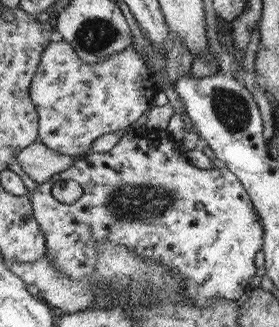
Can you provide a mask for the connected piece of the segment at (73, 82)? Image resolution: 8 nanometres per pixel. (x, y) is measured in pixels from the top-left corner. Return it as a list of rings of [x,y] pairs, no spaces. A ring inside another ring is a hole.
[[[60,38],[51,41],[44,49],[43,59],[31,85],[32,102],[39,114],[39,141],[57,153],[69,157],[76,155],[83,157],[90,153],[92,143],[101,135],[130,127],[149,109],[157,89],[145,60],[137,51],[133,51],[132,46],[129,46],[122,52],[111,54],[104,60],[90,64],[78,56],[70,43]]]

